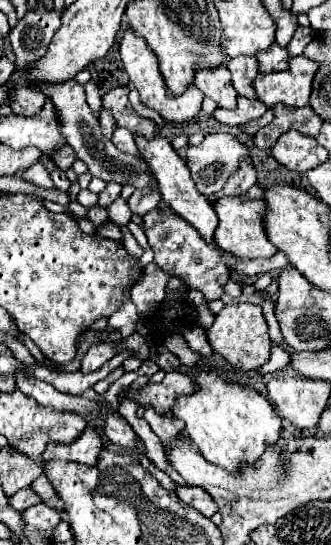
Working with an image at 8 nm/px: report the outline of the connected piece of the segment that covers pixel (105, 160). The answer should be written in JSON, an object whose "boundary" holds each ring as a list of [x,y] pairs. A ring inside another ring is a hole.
{"boundary":[[[72,79],[66,81],[64,85],[48,85],[48,89],[42,89],[42,93],[46,93],[54,101],[56,109],[60,109],[60,119],[64,121],[64,137],[68,137],[68,145],[72,145],[76,157],[88,165],[90,175],[100,177],[104,181],[122,181],[122,185],[126,183],[132,183],[134,187],[148,185],[150,181],[148,165],[140,163],[140,159],[134,155],[120,153],[112,141],[104,141],[104,135],[100,133],[100,125],[86,103],[84,87],[80,83]]]}

